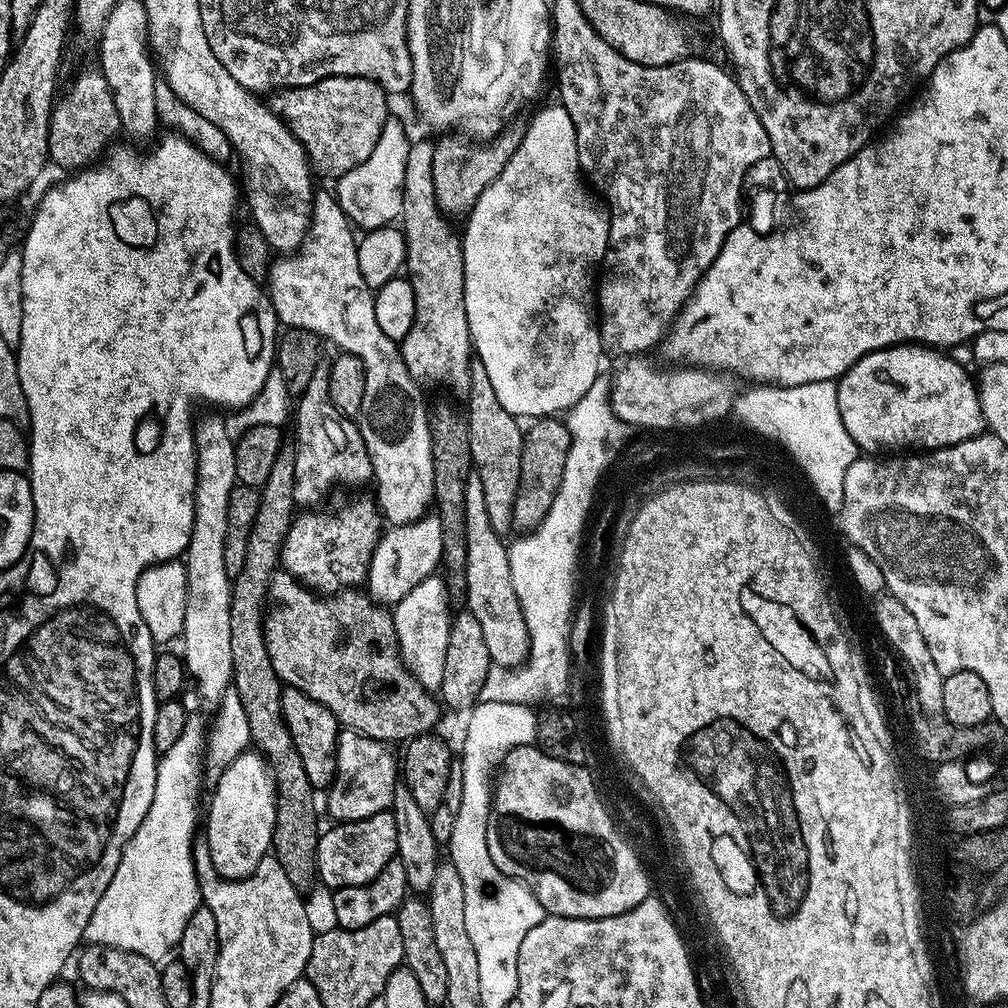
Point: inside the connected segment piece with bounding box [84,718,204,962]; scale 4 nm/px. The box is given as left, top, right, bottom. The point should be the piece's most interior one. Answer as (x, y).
(155, 889)

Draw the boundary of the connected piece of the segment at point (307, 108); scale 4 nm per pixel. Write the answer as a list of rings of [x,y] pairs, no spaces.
[[[327,76],[325,80],[314,82],[305,88],[285,88],[277,91],[271,97],[270,107],[274,115],[279,116],[298,138],[298,142],[306,150],[308,161],[317,173],[325,172],[331,178],[344,176],[354,166],[366,162],[378,146],[378,134],[382,134],[382,126],[390,118],[388,112],[389,93],[385,92],[379,84],[361,76]]]

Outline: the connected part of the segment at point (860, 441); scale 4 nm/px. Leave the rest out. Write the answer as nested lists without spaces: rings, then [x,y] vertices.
[[[894,344],[890,348],[874,350],[870,354],[862,357],[859,364],[850,366],[846,374],[840,377],[836,384],[836,393],[838,394],[838,414],[842,414],[842,426],[846,426],[846,434],[854,438],[857,449],[864,454],[896,454],[901,450],[935,450],[938,448],[949,448],[963,440],[969,440],[975,436],[981,435],[985,431],[986,425],[982,406],[980,405],[980,394],[978,384],[975,379],[968,377],[969,369],[954,362],[947,351],[930,348],[923,344]]]

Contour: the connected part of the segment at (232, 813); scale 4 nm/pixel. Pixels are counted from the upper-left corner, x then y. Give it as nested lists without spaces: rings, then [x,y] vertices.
[[[245,750],[223,765],[212,801],[207,801],[208,837],[206,843],[214,868],[224,880],[244,880],[254,874],[258,862],[269,855],[276,825],[276,784],[268,761],[255,750]]]

